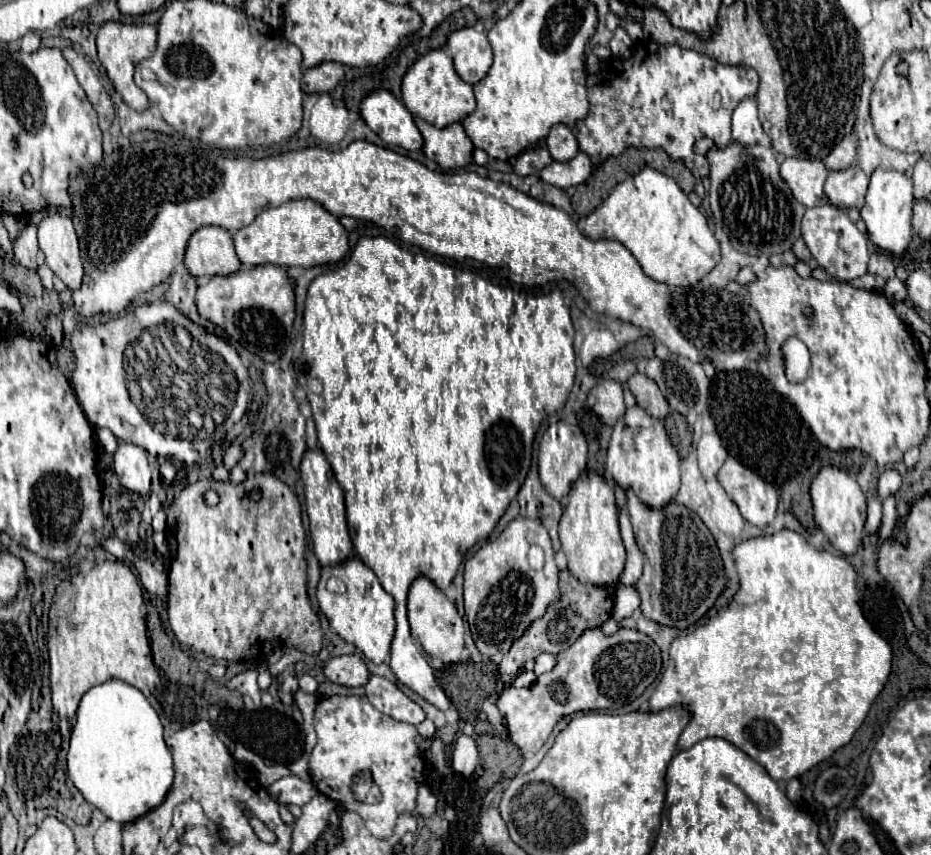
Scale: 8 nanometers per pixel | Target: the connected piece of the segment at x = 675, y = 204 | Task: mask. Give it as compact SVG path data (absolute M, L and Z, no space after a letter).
M643 168L639 174L629 176L625 182L617 184L615 190L603 200L603 204L587 216L583 234L591 240L607 238L607 240L621 242L637 258L643 272L649 278L663 282L663 284L687 286L687 284L699 282L719 262L719 242L713 236L713 232L709 230L705 216L689 202L687 194L683 194L683 190L679 188L679 184L673 178L661 174L653 168Z

